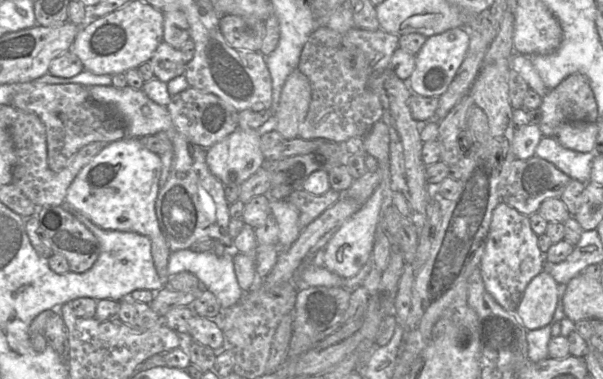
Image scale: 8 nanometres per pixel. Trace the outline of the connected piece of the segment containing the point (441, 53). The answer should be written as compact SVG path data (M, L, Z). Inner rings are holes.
M456 27L427 38L415 56L415 67L409 77L412 93L424 97L440 97L446 92L459 69L470 42L470 31L467 27Z

